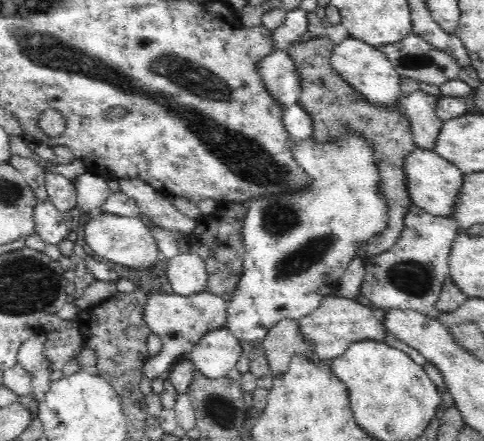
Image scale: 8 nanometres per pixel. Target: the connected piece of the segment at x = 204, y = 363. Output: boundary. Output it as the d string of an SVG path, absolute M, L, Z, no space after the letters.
M227 327L211 330L187 354L193 366L207 378L227 377L242 354L241 340Z

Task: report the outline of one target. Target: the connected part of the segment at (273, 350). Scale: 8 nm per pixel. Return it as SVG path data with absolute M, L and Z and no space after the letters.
M293 318L278 320L260 343L265 348L270 369L276 377L282 376L290 367L290 359L294 354L316 358L313 343L305 339L300 332L299 322Z

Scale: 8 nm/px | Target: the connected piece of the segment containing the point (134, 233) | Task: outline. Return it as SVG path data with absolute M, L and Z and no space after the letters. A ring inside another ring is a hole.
M101 212L85 224L84 230L85 241L95 253L94 256L106 262L145 270L151 269L161 257L152 231L142 222L140 216L118 216Z

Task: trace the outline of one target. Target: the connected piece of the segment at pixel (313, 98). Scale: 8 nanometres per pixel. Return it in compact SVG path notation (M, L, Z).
M324 35L307 41L294 42L290 45L288 51L294 59L302 79L302 92L298 97L297 104L301 104L314 121L314 140L319 144L341 144L342 141L348 141L350 137L356 136L368 141L368 145L372 147L371 160L374 162L375 169L378 170L378 193L382 195L382 202L386 205L386 222L383 223L383 228L378 234L372 235L366 242L360 242L355 246L356 257L351 260L344 274L338 279L338 297L355 298L360 293L360 284L362 284L362 278L364 278L364 259L374 256L374 254L380 254L382 251L390 250L390 247L398 242L401 232L404 230L405 216L413 205L409 195L406 158L418 146L413 139L408 117L400 114L394 107L370 102L364 94L360 94L353 86L350 86L350 83L346 82L346 79L342 78L342 75L332 66L331 56L334 45L329 36Z

